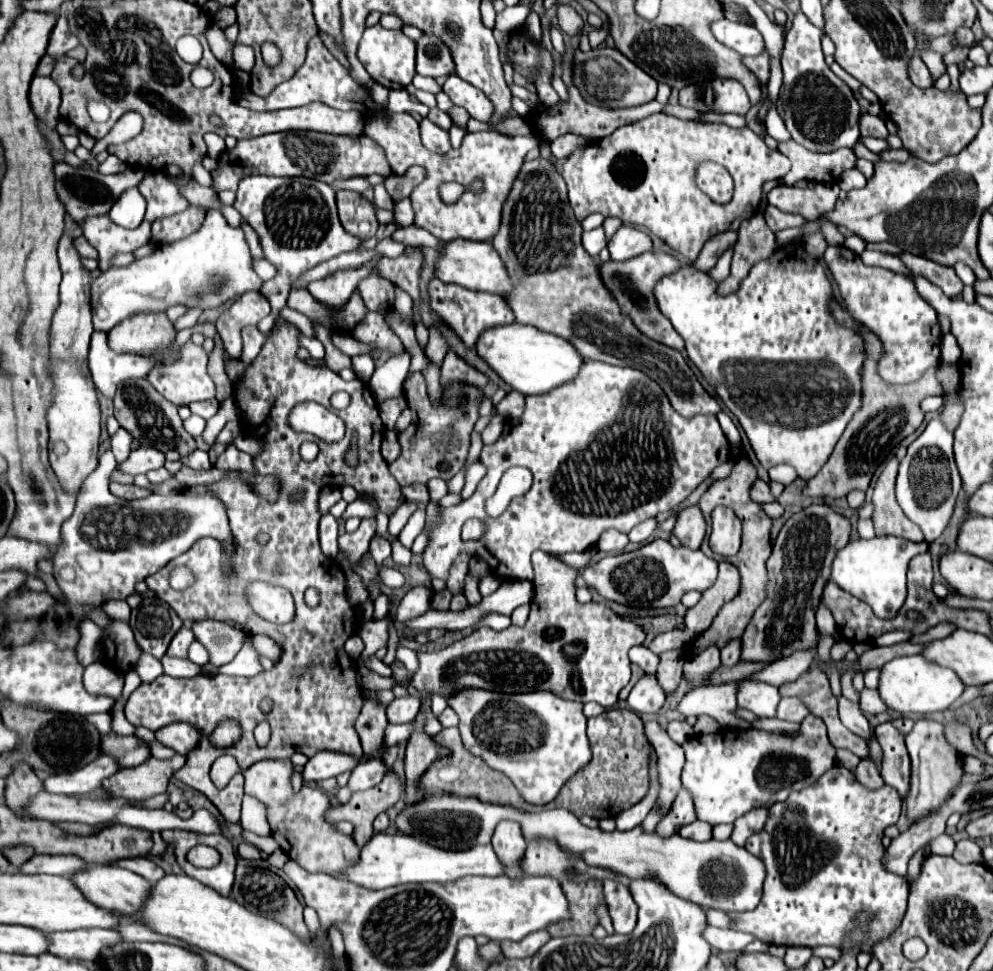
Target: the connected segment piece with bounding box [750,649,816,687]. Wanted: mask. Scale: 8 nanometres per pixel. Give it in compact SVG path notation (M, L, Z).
M806 649L806 651L794 653L792 657L784 657L776 663L768 665L768 669L762 669L758 675L754 675L750 679L766 681L766 683L780 687L788 681L796 681L796 677L806 673L814 665L814 661L816 661L816 649Z

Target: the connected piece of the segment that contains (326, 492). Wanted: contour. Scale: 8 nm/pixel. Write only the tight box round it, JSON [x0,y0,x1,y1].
[320,487,340,515]

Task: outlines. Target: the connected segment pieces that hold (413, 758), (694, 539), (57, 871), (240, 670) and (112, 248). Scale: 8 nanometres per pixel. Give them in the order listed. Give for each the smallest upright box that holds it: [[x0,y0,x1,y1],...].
[[404,731,448,805],[672,507,706,549],[20,855,86,877],[218,645,262,677],[80,215,150,269]]

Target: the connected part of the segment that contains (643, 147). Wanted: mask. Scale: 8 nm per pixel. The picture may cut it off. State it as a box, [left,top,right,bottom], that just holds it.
[560,113,790,263]

